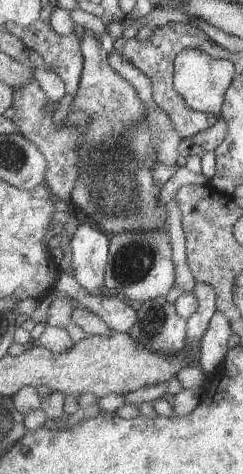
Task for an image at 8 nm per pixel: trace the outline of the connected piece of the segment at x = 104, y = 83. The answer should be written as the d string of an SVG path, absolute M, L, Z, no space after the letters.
M84 31L81 47L84 55L84 70L77 95L74 96L70 105L69 113L87 112L92 120L86 133L87 143L85 143L84 148L84 159L80 163L80 176L76 189L72 193L71 206L74 209L74 216L79 225L87 223L91 227L101 228L110 236L116 233L125 233L125 230L167 228L165 205L158 207L157 203L159 185L155 183L155 179L151 175L153 164L139 162L124 139L129 131L132 131L140 121L147 118L146 105L140 98L137 89L111 67L110 54L103 49L101 41L92 31Z

